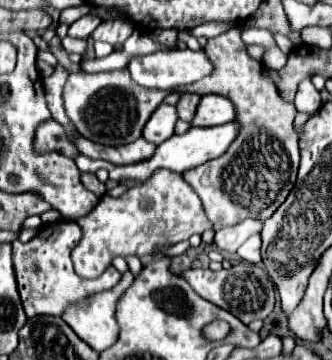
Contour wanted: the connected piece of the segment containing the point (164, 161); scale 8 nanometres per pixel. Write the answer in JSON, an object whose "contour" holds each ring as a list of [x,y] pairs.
{"contour":[[[228,122],[228,124],[222,124],[222,126],[212,126],[212,128],[196,128],[196,126],[190,126],[184,134],[174,134],[170,140],[162,142],[154,156],[150,156],[148,160],[142,160],[142,162],[134,162],[134,164],[126,164],[126,166],[114,166],[112,162],[106,162],[106,160],[92,160],[88,156],[78,156],[74,162],[76,166],[82,170],[82,172],[96,172],[100,168],[106,168],[110,172],[110,180],[134,180],[138,184],[146,182],[156,170],[160,168],[166,168],[166,170],[172,170],[172,172],[186,172],[198,164],[204,164],[208,160],[214,160],[218,156],[222,156],[222,152],[226,152],[226,148],[232,144],[234,136],[238,132],[238,122]]]}

